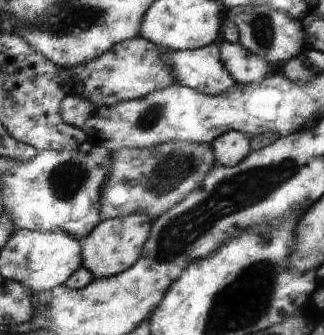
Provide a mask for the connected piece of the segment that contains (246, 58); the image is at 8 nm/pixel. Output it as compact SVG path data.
M220 42L220 56L237 85L259 84L273 72L262 56L246 51L239 43Z

